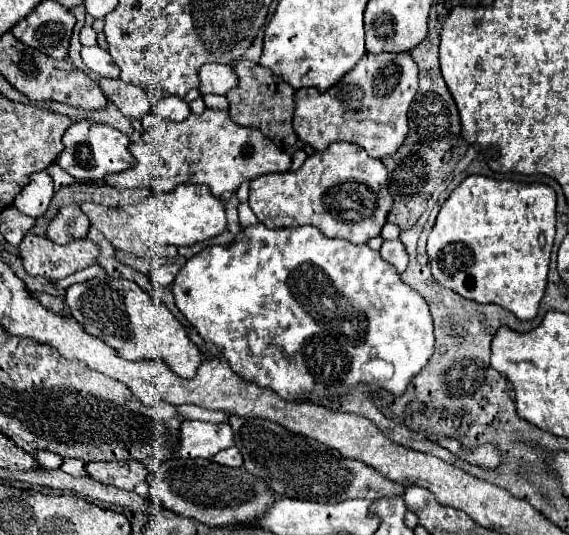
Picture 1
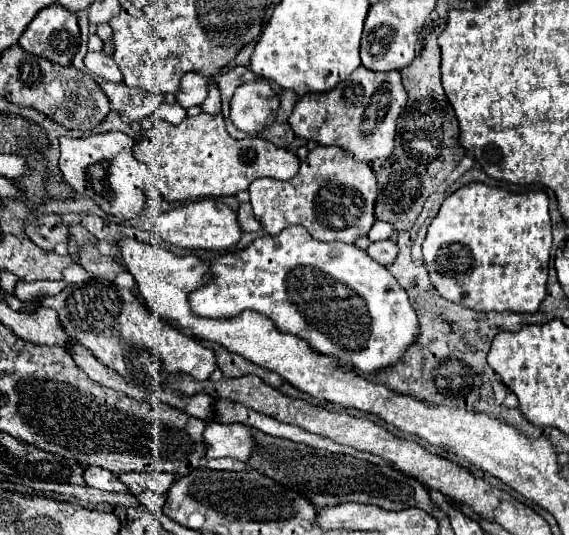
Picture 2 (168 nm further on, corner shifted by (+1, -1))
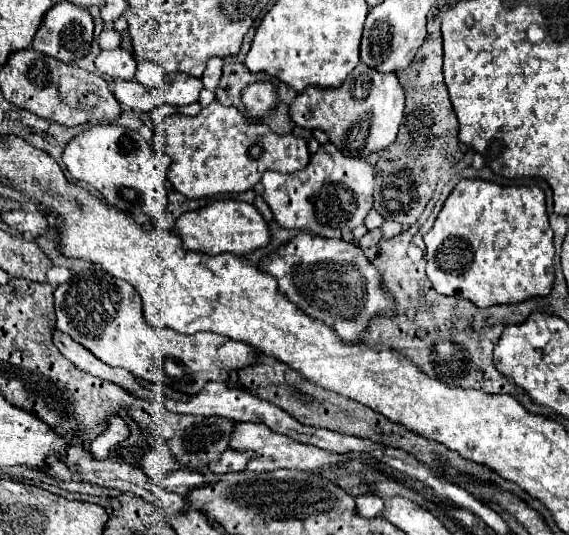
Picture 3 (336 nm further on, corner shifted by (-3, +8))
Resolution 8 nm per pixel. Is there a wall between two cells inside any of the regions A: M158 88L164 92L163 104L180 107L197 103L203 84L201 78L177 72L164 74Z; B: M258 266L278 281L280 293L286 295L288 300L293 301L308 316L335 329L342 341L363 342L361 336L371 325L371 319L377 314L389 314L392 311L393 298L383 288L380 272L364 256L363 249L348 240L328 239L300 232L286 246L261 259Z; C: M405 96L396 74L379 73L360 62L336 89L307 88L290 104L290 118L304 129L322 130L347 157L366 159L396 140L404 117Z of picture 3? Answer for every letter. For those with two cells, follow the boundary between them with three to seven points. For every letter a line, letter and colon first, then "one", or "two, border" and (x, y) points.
A: one
B: one
C: one

